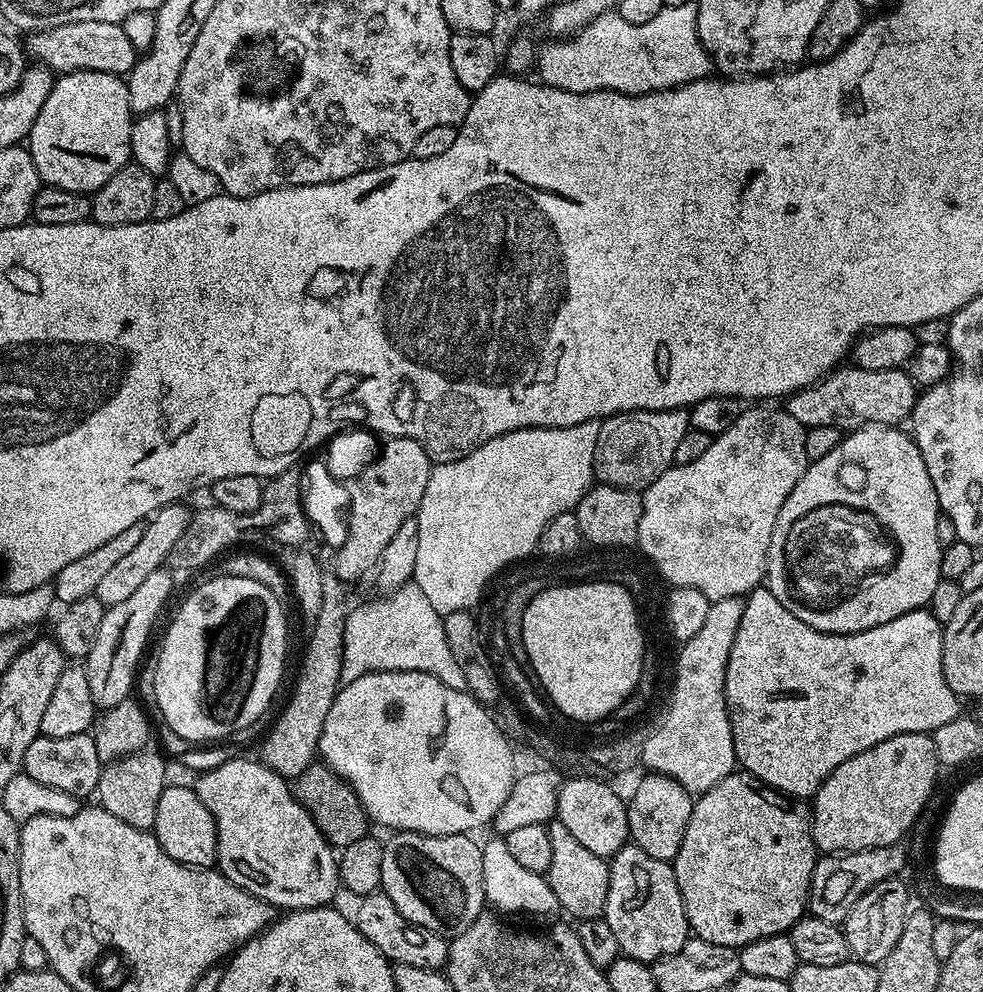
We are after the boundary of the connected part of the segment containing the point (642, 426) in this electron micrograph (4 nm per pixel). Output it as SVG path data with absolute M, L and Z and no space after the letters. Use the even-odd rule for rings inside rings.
M688 409L661 412L620 412L600 421L598 442L594 446L593 477L610 487L643 490L650 487L668 468L676 464L674 450L689 430Z

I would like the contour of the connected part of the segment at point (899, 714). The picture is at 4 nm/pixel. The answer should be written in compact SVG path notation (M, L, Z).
M767 586L752 589L744 601L742 618L738 622L738 634L734 634L734 642L730 646L730 658L726 666L726 682L724 683L724 697L726 698L728 717L730 718L730 726L732 727L734 754L736 755L737 765L743 771L749 772L754 778L761 780L764 784L769 784L777 792L782 792L784 795L793 798L811 798L816 795L817 790L822 786L822 782L826 782L826 778L830 774L834 774L834 770L838 770L838 766L842 766L842 762L854 758L854 754L858 754L862 750L870 750L874 746L878 746L878 742L886 742L886 738L894 738L898 734L906 734L907 732L927 732L930 734L942 722L942 715L940 716L940 688L942 692L942 677L940 675L941 643L942 624L936 621L928 610L902 614L902 618L894 618L894 622L882 622L882 626L874 626L870 630L862 630L854 634L834 634L833 632L819 632L818 630L814 630L814 626L806 626L806 622L802 622L802 618L794 618L794 614L790 614L790 610L786 610L786 606L782 606L782 602L778 602L778 598L774 598L774 594Z

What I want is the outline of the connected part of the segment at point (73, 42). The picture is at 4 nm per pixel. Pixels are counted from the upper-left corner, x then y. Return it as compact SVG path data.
M66 22L66 26L31 33L29 40L32 41L26 44L27 55L31 59L33 56L37 65L50 68L56 74L98 70L124 78L138 59L123 24L114 22Z

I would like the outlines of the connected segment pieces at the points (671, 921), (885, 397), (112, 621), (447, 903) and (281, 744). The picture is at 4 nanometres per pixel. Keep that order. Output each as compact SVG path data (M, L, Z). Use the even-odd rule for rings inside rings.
M629 842L611 857L608 873L610 886L602 918L610 922L621 953L649 966L670 954L678 954L690 938L690 929L671 863L650 858L646 850ZM628 896L632 896L629 904Z
M855 366L844 367L837 367L816 384L787 397L786 411L798 418L798 422L804 425L805 429L834 426L841 430L851 430L867 424L896 426L911 417L918 388L907 371L898 368L862 370Z
M163 567L148 575L138 585L137 592L126 598L126 602L113 604L105 611L102 626L98 626L98 638L94 638L94 646L90 646L90 654L83 665L97 709L118 706L118 702L133 695L132 683L136 680L136 667L144 656L148 635L160 616L160 607L172 596L172 576L168 571Z
M397 831L383 841L382 878L380 887L394 902L398 914L411 924L430 930L434 934L451 938L462 934L482 915L486 908L482 886L482 847L472 841L471 835L459 832L449 836L427 836L424 832Z
M326 574L322 578L322 606L310 622L312 633L308 636L308 649L304 652L300 677L292 688L292 697L289 698L284 713L277 718L272 733L264 740L262 762L285 778L302 774L302 770L311 766L318 756L322 722L326 722L326 714L330 714L330 706L340 684L344 623L350 611L350 604L344 601L344 588L345 581L335 574Z

